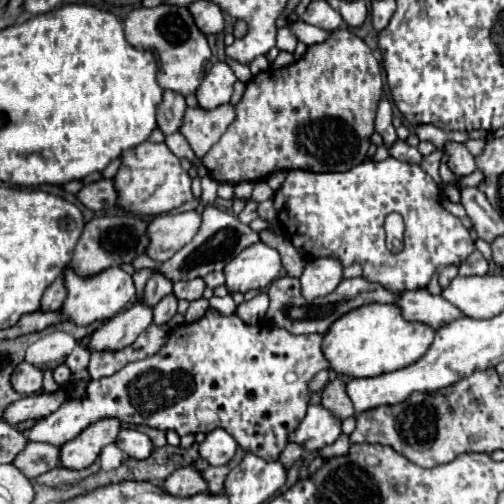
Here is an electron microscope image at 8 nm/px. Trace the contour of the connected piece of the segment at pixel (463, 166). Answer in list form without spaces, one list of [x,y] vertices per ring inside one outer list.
[[[446,142],[446,144],[454,144],[454,146],[442,146],[444,154],[448,156],[450,170],[456,176],[472,174],[476,170],[476,164],[474,164],[474,156],[466,150],[466,146],[462,142]]]

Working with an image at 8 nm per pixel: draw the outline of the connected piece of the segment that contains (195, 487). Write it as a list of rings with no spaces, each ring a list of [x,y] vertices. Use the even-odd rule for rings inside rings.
[[[186,466],[166,478],[164,490],[168,490],[168,494],[176,494],[176,496],[186,498],[188,494],[202,494],[204,490],[208,490],[208,484],[200,476],[200,472],[194,470],[194,466]]]

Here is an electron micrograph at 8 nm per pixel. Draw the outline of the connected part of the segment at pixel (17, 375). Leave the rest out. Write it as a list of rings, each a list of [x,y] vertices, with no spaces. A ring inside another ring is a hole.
[[[20,362],[10,382],[12,382],[12,388],[20,394],[36,394],[42,390],[42,370],[28,362]]]

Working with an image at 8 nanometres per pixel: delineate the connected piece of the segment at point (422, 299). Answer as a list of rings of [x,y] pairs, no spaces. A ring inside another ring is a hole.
[[[404,290],[400,292],[400,302],[394,304],[400,306],[408,322],[424,322],[434,330],[462,316],[462,312],[454,304],[450,304],[442,296],[432,296],[428,290]]]

